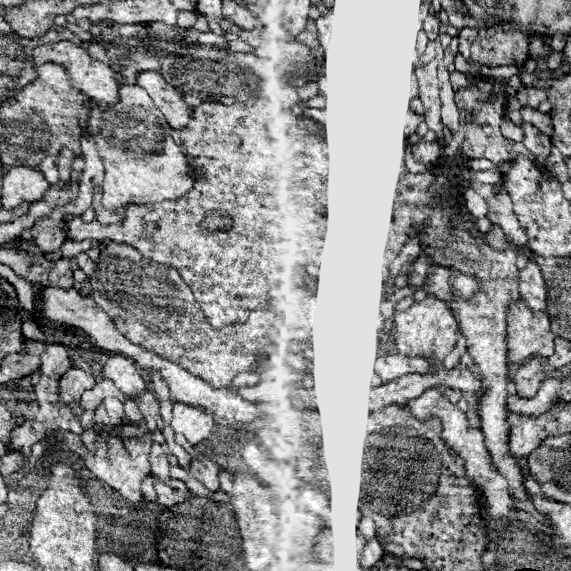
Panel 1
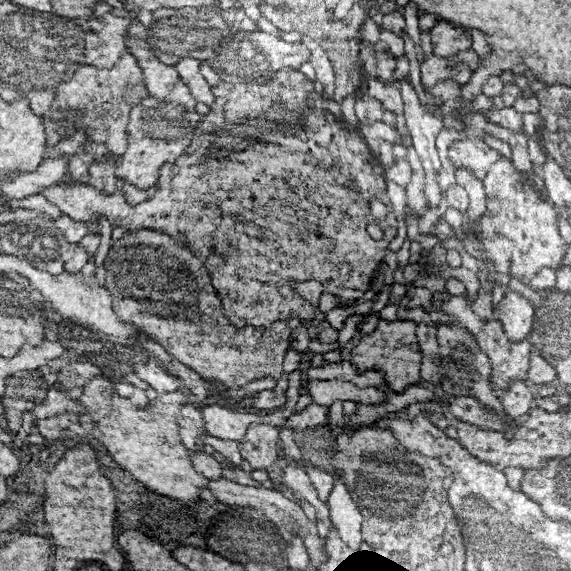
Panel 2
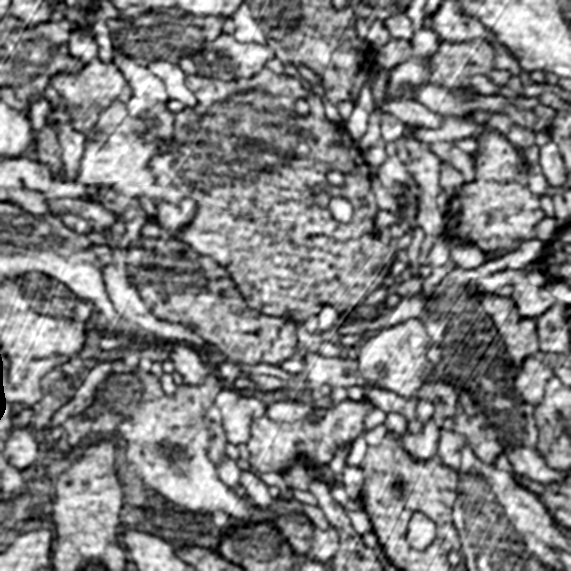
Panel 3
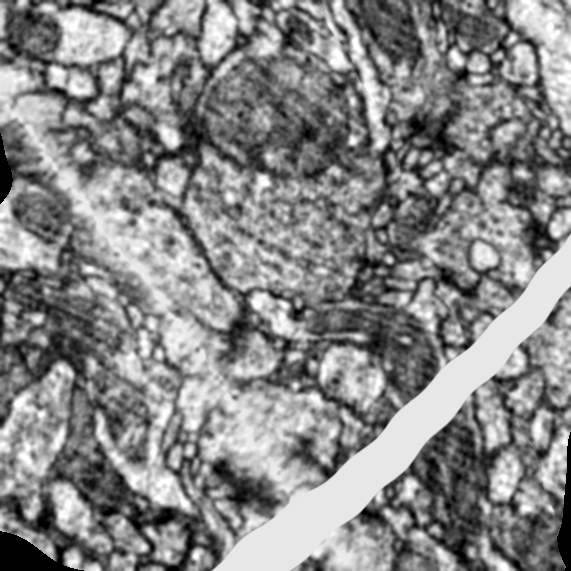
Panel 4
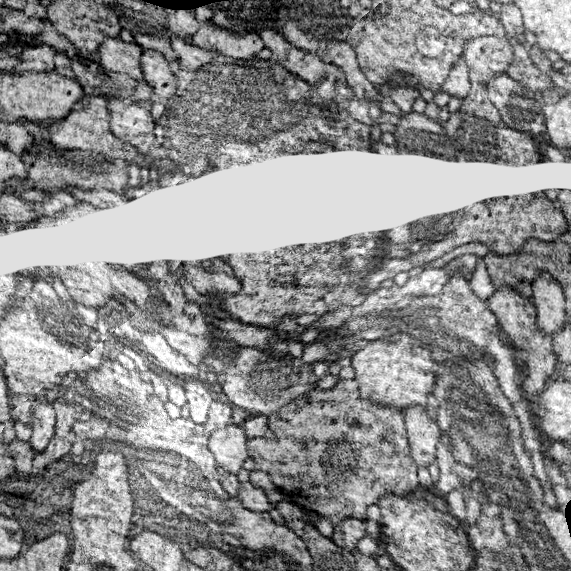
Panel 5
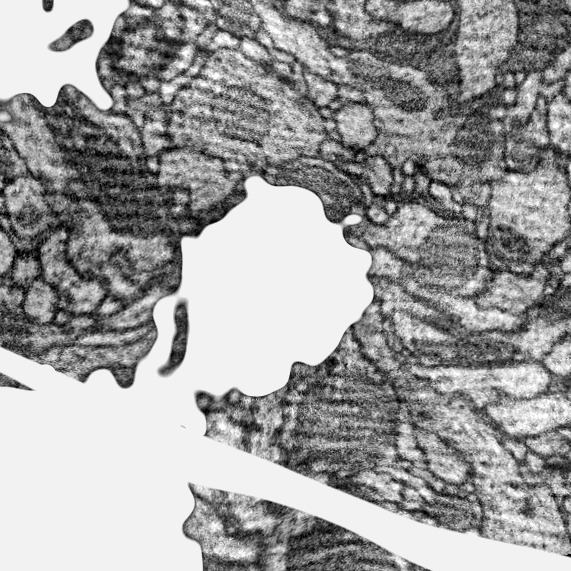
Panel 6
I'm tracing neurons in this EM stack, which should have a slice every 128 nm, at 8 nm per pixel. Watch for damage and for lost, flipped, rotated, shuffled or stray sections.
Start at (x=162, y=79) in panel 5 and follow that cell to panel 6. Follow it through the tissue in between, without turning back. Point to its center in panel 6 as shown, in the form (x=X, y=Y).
(x=407, y=449)

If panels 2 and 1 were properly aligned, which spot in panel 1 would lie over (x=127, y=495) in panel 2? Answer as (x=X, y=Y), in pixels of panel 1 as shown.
(x=107, y=510)

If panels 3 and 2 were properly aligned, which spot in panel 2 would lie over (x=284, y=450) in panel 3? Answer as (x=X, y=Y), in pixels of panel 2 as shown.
(x=277, y=452)

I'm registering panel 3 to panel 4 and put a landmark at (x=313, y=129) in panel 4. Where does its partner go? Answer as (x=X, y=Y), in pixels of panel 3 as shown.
(x=266, y=129)

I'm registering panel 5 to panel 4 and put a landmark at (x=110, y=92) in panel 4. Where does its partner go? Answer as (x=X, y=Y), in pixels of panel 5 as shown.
(x=61, y=154)

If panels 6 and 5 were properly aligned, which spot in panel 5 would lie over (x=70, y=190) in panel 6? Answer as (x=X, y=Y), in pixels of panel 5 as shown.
(x=526, y=419)

